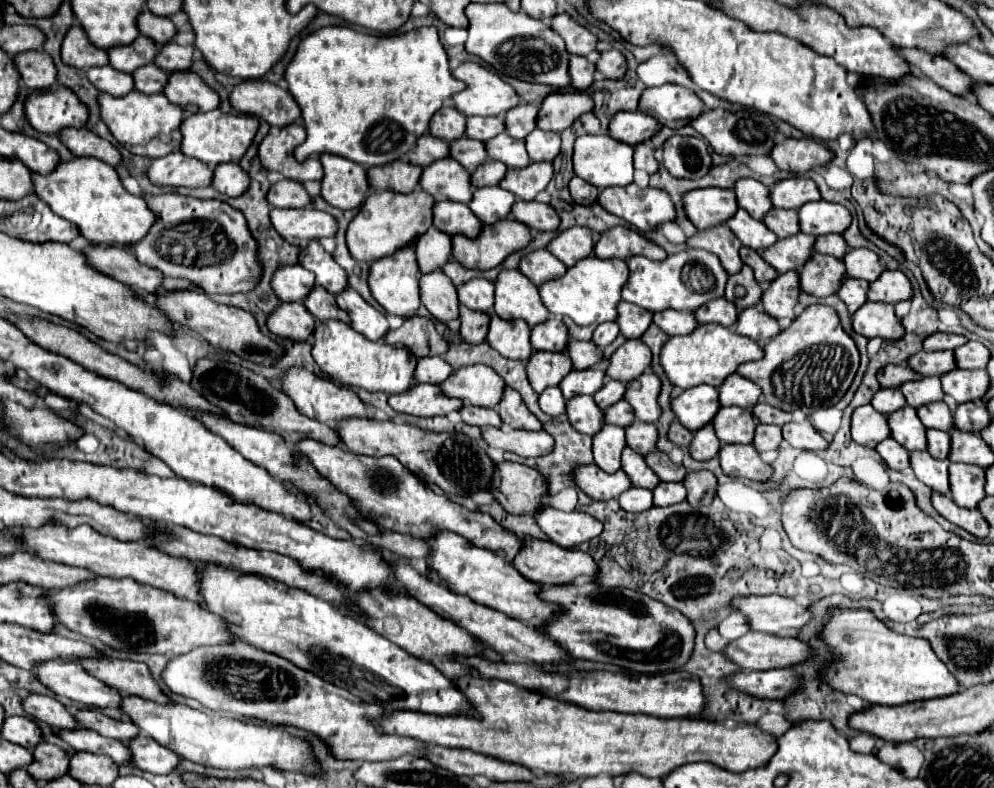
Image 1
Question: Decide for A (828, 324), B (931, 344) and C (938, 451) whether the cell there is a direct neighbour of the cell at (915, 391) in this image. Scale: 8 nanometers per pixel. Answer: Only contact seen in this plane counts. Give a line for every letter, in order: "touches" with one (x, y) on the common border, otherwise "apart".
A: apart
B: apart
C: apart

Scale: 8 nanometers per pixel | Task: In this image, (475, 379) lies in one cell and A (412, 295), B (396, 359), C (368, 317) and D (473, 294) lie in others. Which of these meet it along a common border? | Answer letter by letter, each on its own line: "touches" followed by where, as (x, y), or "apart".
A: apart
B: apart
C: apart
D: apart

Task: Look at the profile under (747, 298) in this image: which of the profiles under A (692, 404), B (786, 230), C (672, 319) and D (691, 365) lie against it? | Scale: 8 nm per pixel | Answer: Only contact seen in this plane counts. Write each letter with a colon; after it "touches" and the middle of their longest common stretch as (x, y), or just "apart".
A: apart
B: apart
C: apart
D: apart

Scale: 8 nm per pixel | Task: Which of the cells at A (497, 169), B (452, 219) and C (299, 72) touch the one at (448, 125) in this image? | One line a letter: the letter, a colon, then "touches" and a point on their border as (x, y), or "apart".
A: apart
B: apart
C: touches (434, 114)

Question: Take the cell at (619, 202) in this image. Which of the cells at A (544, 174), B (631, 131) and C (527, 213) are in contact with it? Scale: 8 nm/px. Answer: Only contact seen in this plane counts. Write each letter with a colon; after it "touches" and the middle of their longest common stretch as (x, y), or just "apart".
A: apart
B: apart
C: apart

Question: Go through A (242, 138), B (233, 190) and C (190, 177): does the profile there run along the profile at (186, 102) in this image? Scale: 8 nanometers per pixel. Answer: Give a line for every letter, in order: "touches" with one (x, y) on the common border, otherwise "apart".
A: touches (201, 112)
B: apart
C: apart

